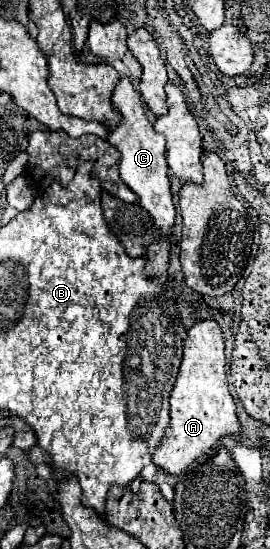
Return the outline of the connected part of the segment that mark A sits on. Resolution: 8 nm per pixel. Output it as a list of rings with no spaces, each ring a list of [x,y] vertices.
[[[202,320],[192,326],[184,340],[184,358],[170,394],[168,438],[152,456],[152,462],[164,472],[180,476],[224,436],[240,436],[240,422],[236,416],[236,404],[228,392],[224,364],[224,338],[220,326],[214,320]]]

